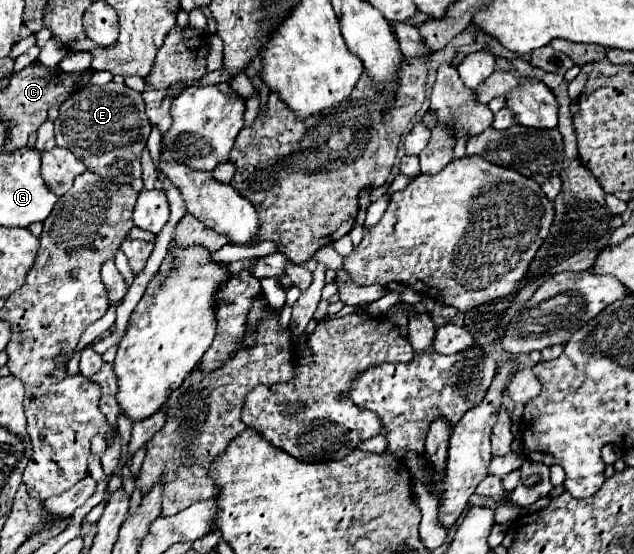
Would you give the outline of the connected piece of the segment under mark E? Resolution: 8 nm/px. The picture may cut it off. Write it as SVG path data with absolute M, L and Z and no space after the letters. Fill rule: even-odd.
M116 82L106 86L84 86L84 90L78 90L60 106L60 116L54 120L56 144L68 148L90 172L116 184L132 182L142 176L140 154L148 142L150 128L140 92Z

